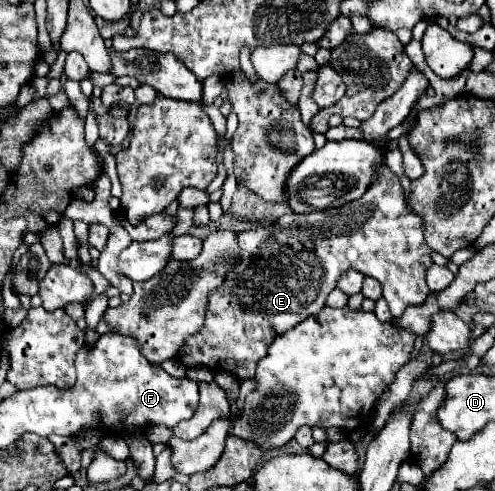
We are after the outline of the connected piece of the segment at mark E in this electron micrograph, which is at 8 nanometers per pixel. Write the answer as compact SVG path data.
M382 166L380 180L370 186L370 190L342 208L310 212L310 214L296 214L288 212L272 226L248 230L238 234L238 250L240 260L226 274L222 288L210 292L210 306L206 312L206 320L202 332L188 336L178 352L178 360L186 366L208 366L212 370L230 372L236 378L254 378L256 364L260 358L266 356L268 346L274 338L308 316L320 312L326 304L328 294L336 288L340 274L354 268L364 276L376 278L384 288L384 298L390 306L394 318L398 318L406 306L422 304L430 294L426 286L426 270L432 264L430 248L424 240L422 232L422 218L412 214L406 208L404 188L400 180L390 172L390 168Z

